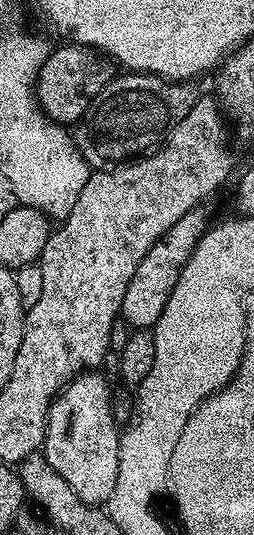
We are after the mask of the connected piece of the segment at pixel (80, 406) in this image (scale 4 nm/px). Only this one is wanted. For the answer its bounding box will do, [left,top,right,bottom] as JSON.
[41,369,120,501]

